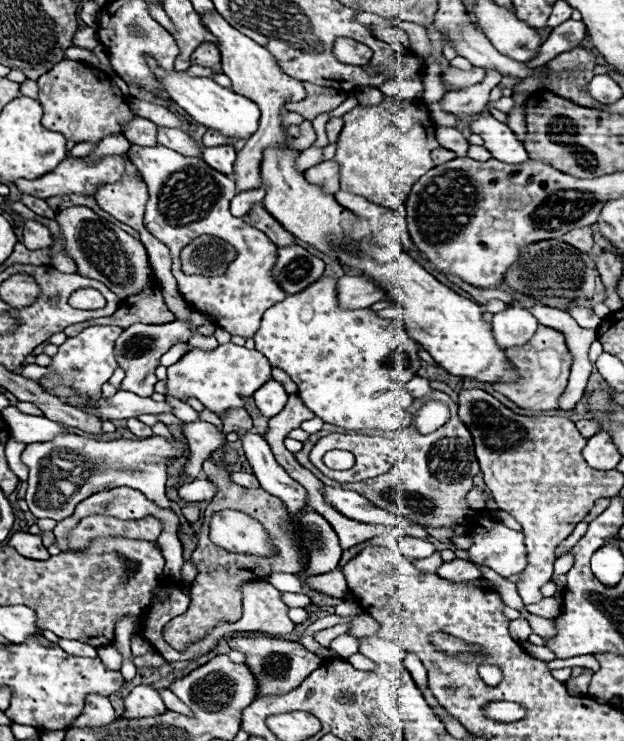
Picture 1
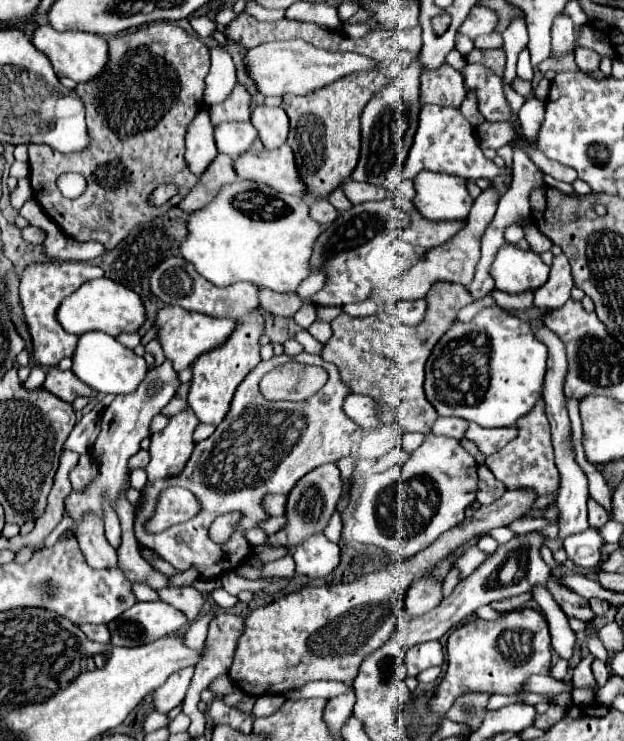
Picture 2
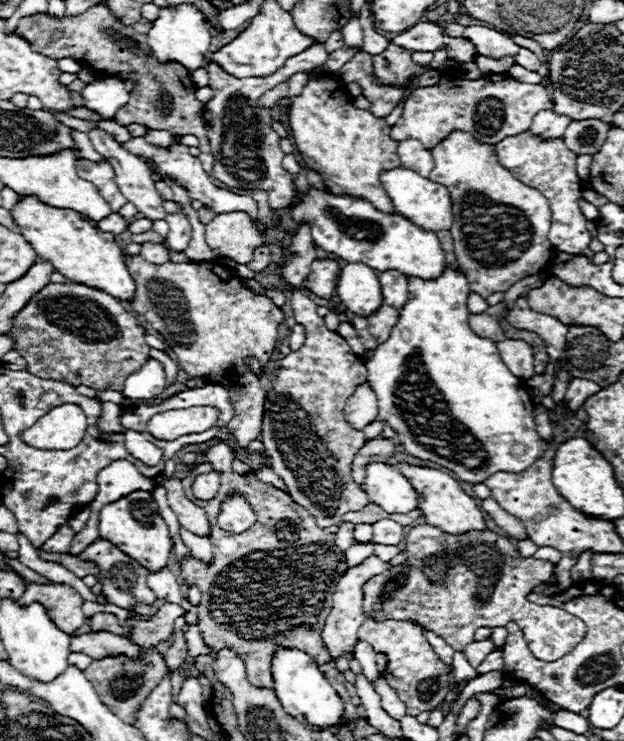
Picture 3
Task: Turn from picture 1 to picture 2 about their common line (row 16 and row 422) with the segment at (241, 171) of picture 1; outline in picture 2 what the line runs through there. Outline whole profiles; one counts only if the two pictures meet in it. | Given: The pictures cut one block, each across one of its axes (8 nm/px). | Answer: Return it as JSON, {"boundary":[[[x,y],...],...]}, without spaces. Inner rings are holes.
{"boundary":[[[254,310],[254,312],[246,314],[244,318],[240,318],[240,324],[238,324],[234,336],[230,336],[230,342],[226,342],[222,348],[214,348],[214,350],[202,354],[192,364],[194,378],[192,378],[192,386],[190,386],[190,394],[188,394],[188,404],[200,422],[212,424],[212,426],[222,424],[222,420],[226,418],[226,414],[230,410],[230,402],[232,402],[232,396],[234,396],[238,384],[262,360],[260,358],[260,344],[258,344],[258,338],[262,334],[264,334],[264,320]]]}

